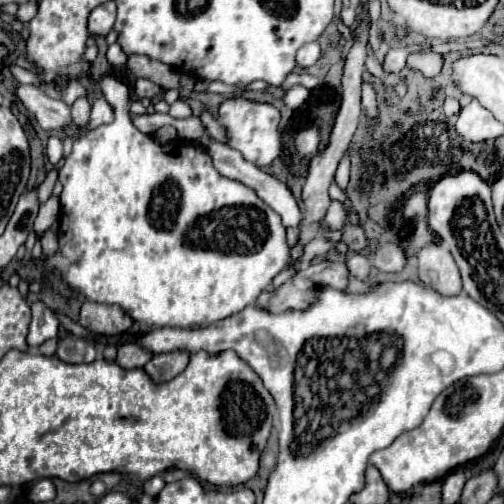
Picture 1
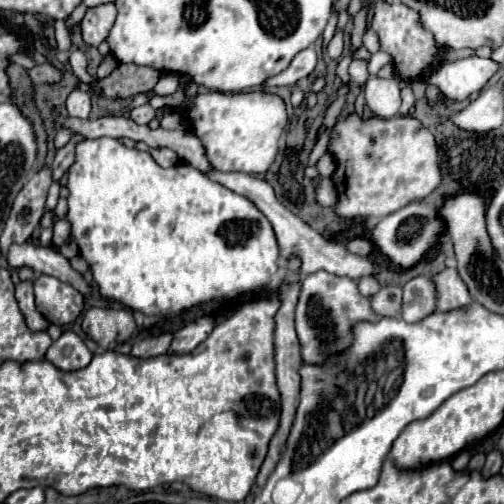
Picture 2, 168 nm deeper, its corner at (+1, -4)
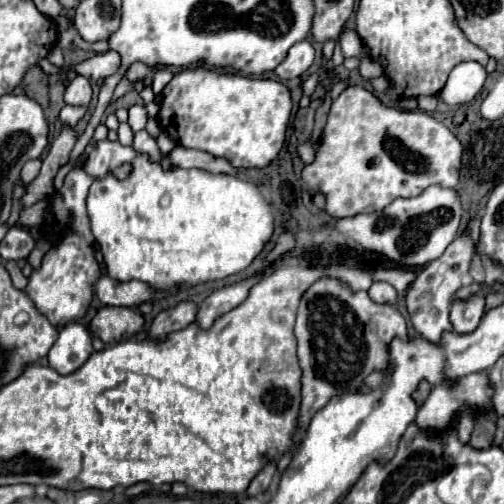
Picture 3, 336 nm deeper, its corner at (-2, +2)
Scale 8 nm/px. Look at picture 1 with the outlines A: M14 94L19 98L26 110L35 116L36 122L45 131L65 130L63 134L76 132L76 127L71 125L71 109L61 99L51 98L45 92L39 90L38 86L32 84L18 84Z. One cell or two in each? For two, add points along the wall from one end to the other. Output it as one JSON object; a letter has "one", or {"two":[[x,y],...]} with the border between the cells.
{"A":"one"}

